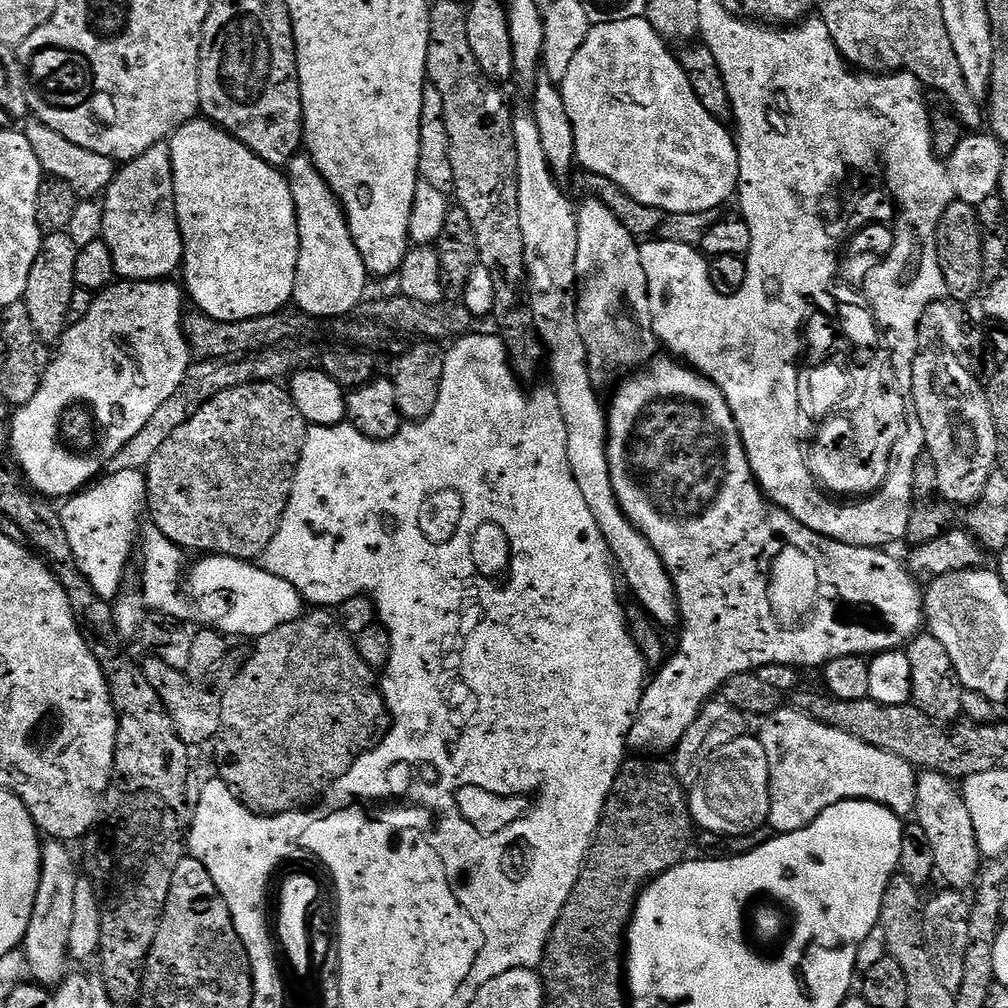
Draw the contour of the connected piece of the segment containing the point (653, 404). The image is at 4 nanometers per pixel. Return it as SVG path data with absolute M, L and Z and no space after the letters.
M656 358L647 366L641 367L635 374L629 375L624 385L612 396L612 405L606 408L608 415L608 461L610 462L610 480L614 482L614 494L630 522L654 546L658 558L662 558L664 569L672 577L672 586L676 590L678 620L684 629L680 632L680 653L669 655L668 676L672 680L647 681L644 697L640 700L634 726L630 726L626 744L636 754L672 754L678 742L690 730L690 726L700 717L702 706L707 704L721 691L721 682L729 680L739 672L764 670L767 664L785 664L788 668L816 668L837 660L843 656L871 657L878 652L900 650L925 627L924 592L915 576L908 571L903 559L895 560L891 551L884 548L859 548L853 544L844 544L841 540L832 540L823 531L810 530L802 519L795 520L787 507L781 506L768 516L768 504L756 485L757 473L752 470L744 443L738 430L738 422L732 417L730 406L722 390L713 380L707 380L694 368L676 358L660 360Z

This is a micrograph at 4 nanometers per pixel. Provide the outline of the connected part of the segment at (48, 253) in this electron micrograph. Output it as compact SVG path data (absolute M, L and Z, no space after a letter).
M49 231L41 239L38 258L30 270L30 282L26 282L26 294L22 301L28 322L46 342L59 341L69 323L70 298L74 298L76 279L74 278L74 258L77 246L67 231Z

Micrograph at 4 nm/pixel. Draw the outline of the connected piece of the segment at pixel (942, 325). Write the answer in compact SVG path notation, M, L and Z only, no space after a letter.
M940 298L933 299L926 306L922 318L918 322L916 350L911 357L910 387L914 406L918 410L918 422L922 422L922 440L928 443L927 455L931 456L938 470L938 486L940 495L953 506L971 506L986 488L986 478L998 464L998 437L994 418L990 414L990 402L983 383L976 381L976 376L964 365L964 356L960 351L966 348L966 332L960 316L951 308L951 303L943 304Z

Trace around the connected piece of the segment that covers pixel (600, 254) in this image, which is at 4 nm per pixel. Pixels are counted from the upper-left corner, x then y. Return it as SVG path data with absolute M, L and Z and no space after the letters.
M588 198L584 205L579 205L576 221L576 274L580 279L576 302L578 330L582 334L582 342L586 342L590 378L597 389L604 390L619 372L627 373L647 365L657 355L658 341L651 327L639 328L638 325L631 324L626 317L620 316L624 304L628 304L629 310L638 319L647 321L650 317L646 270L642 270L637 237L632 236L630 230L622 226L622 222L618 222L610 206L595 198Z

